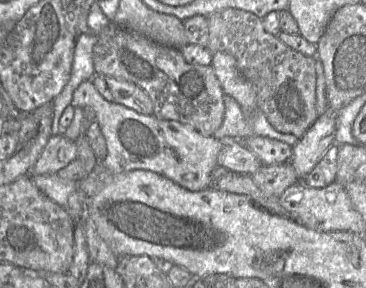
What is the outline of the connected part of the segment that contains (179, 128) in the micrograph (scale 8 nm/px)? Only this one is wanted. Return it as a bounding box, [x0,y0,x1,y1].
[30,80,221,208]

